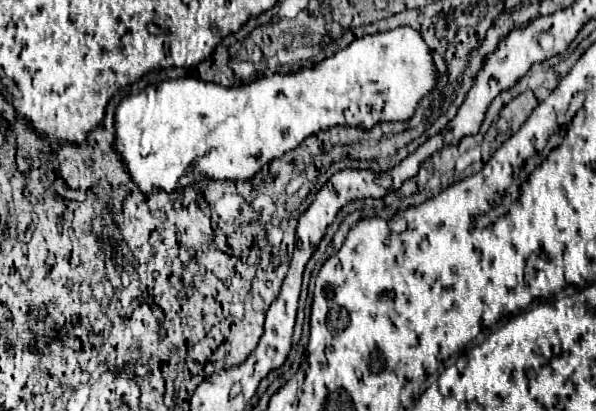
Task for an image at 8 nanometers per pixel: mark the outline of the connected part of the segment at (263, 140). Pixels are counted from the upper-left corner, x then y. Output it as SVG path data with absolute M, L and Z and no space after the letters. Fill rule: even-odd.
M402 26L362 36L310 68L264 76L242 86L226 88L198 78L150 84L140 94L126 96L120 102L116 110L116 150L126 160L128 172L142 192L150 192L152 188L174 192L192 184L198 172L214 180L248 180L264 164L300 146L306 136L316 134L318 130L338 124L370 128L378 122L408 120L434 84L434 64L426 42L416 30Z

